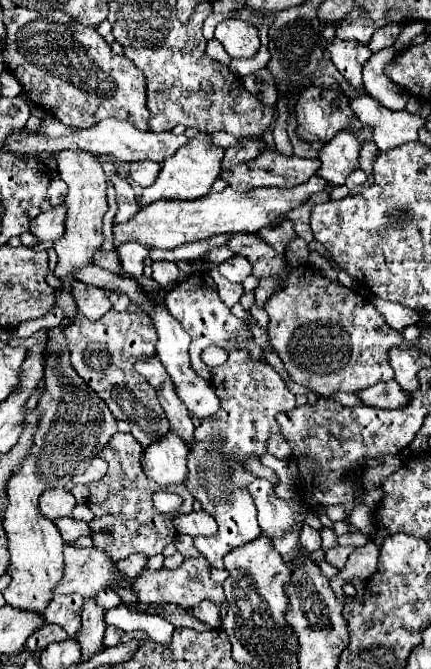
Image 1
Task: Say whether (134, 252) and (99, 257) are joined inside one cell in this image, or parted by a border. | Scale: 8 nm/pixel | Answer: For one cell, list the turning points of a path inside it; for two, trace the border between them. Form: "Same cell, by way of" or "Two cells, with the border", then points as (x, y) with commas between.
Two cells, with the border (115, 252), (116, 255), (119, 257), (120, 267), (121, 270), (125, 273), (125, 276)

